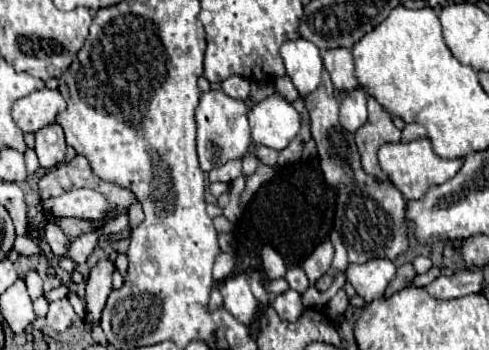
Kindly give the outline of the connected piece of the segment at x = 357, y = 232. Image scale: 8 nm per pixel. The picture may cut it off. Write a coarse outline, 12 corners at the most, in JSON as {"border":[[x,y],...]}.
{"border":[[329,73],[305,97],[349,263],[407,249],[405,199],[359,163]]}

